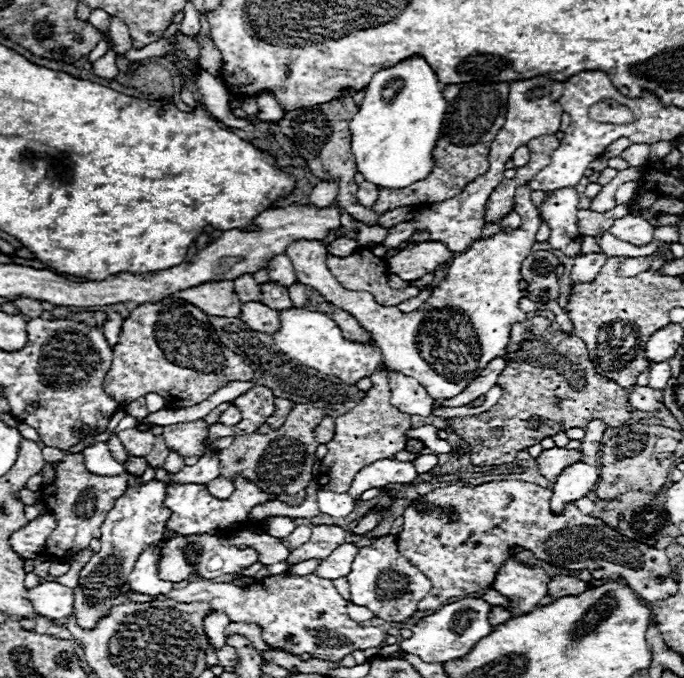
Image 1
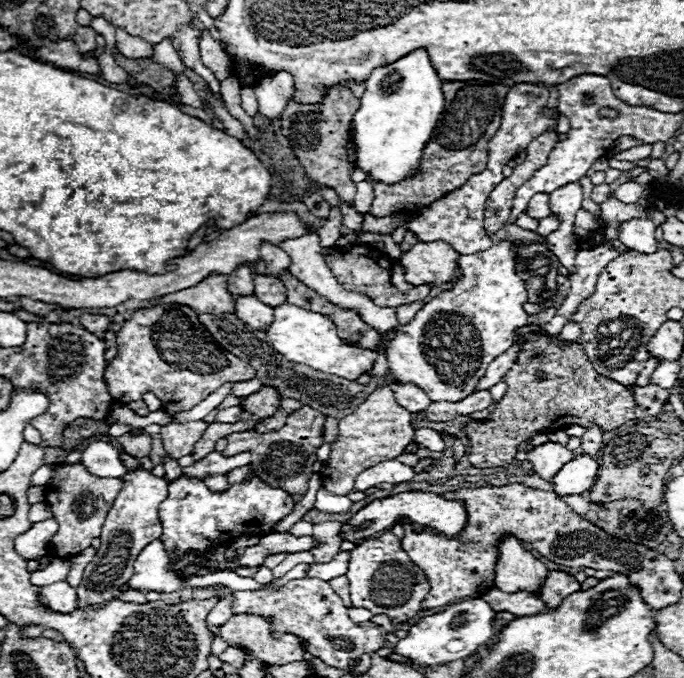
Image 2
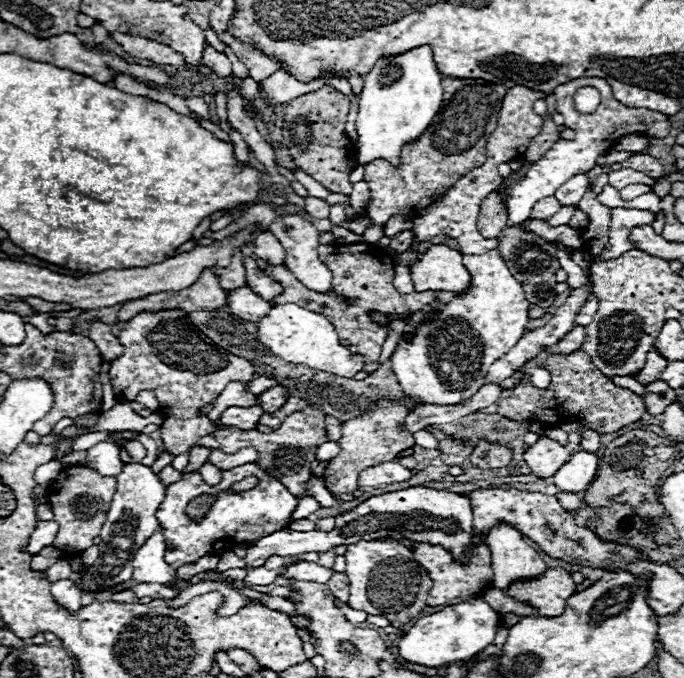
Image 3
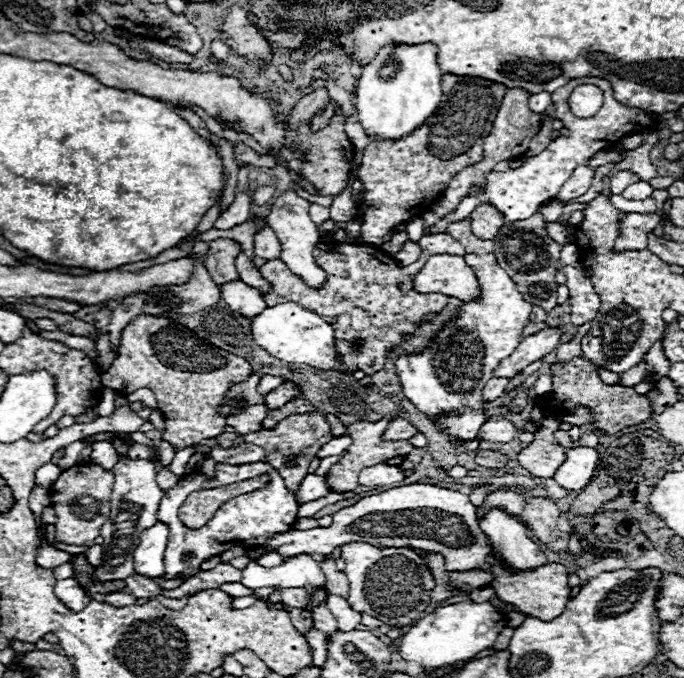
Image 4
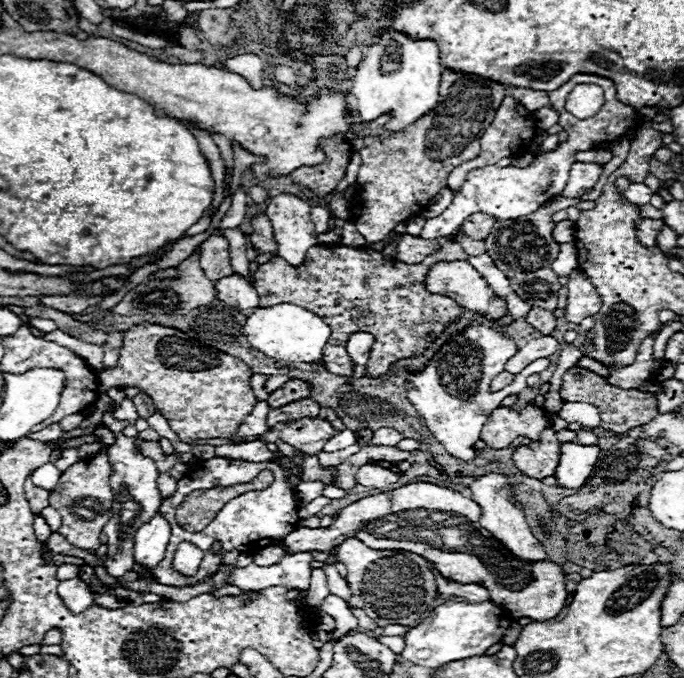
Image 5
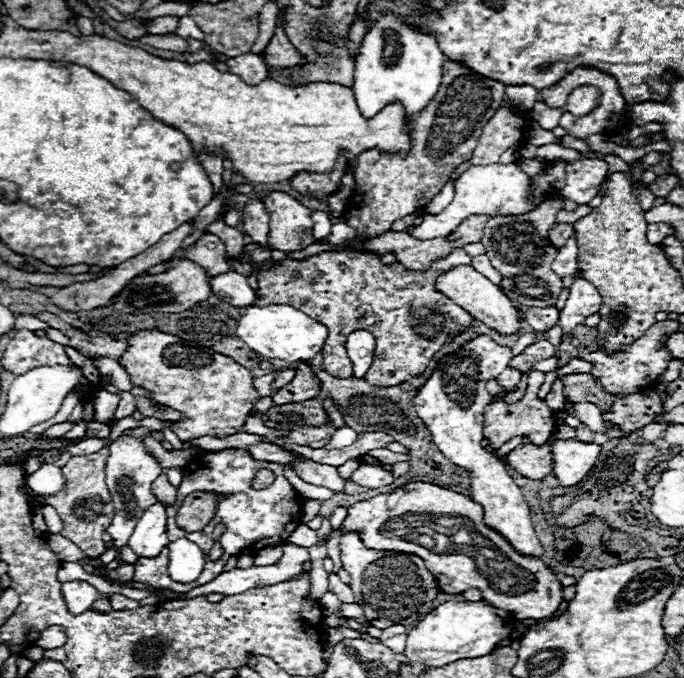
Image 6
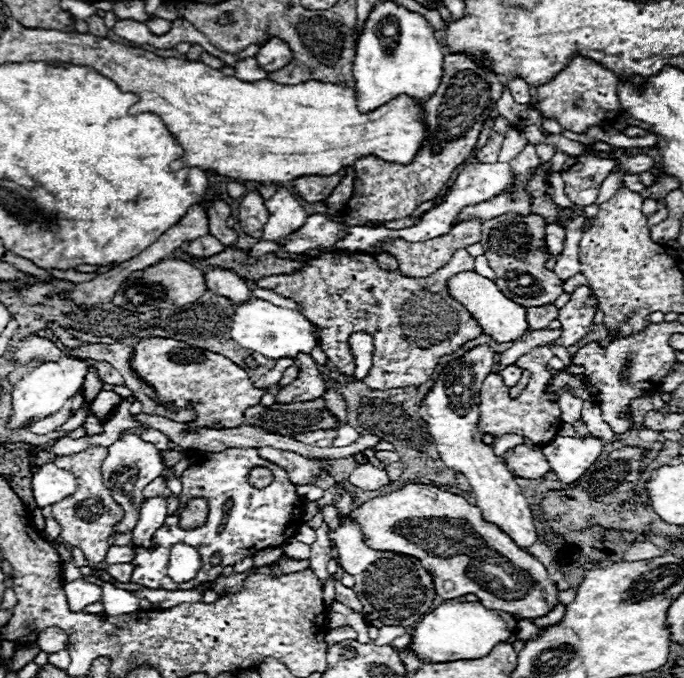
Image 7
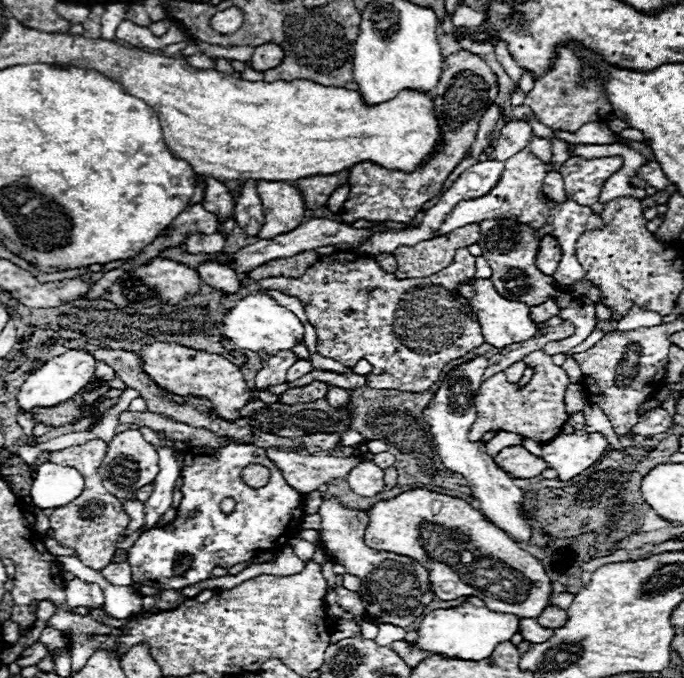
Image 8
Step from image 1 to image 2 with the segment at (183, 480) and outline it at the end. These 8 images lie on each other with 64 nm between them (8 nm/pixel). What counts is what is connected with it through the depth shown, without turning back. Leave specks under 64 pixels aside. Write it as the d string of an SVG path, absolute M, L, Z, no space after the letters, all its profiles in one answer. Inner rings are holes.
M210 452L208 456L204 456L202 460L194 462L192 466L182 468L182 476L192 476L192 478L204 480L206 476L226 474L226 472L238 468L238 466L246 466L248 462L250 462L250 454L248 452L232 456L232 458L224 458L220 452Z

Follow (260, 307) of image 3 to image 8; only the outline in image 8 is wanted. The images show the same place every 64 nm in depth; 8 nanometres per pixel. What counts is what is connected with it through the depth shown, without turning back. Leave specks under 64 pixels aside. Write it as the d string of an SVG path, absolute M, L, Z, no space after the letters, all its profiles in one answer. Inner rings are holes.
M204 262L196 270L198 270L200 278L208 286L212 286L214 290L220 290L220 292L226 292L226 294L236 294L242 288L238 274L234 270L230 270L228 266L224 266L224 264Z

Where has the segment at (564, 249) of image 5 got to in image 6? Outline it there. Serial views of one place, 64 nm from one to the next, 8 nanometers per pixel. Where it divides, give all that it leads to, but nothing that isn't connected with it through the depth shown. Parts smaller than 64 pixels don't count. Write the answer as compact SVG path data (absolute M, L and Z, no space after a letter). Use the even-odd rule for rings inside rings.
M572 236L558 252L556 260L552 262L552 270L564 278L564 276L572 276L578 272L578 244L576 244L576 236Z

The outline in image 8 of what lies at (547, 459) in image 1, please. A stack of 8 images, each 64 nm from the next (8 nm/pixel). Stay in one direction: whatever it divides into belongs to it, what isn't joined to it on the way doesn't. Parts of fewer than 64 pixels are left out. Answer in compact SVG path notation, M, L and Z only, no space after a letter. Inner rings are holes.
M524 446L504 448L498 456L494 456L494 460L502 470L512 474L514 478L534 478L548 468L540 456L530 454Z

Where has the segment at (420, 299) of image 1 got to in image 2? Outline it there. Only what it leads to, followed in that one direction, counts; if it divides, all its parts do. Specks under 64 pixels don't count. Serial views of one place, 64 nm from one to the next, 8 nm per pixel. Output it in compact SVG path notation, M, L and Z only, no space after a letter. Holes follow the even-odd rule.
M415 301L411 304L399 306L396 309L399 323L407 324L415 316L416 312L422 308L423 305L424 301Z

